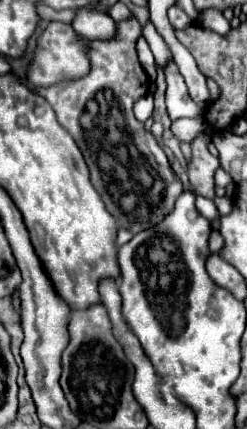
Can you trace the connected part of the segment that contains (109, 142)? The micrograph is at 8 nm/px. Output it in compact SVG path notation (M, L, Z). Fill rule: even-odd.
M136 17L120 21L116 23L116 35L112 39L90 41L90 71L82 79L54 83L50 87L28 85L30 91L46 97L46 101L50 97L58 121L68 129L84 153L94 189L102 195L108 211L118 223L132 233L154 227L154 223L172 211L174 199L182 193L182 183L174 175L166 153L132 113L132 105L148 91L148 75L136 53L140 35L142 25Z

